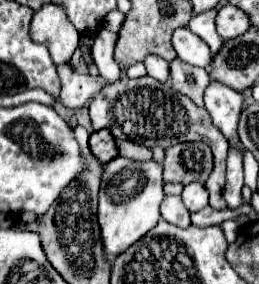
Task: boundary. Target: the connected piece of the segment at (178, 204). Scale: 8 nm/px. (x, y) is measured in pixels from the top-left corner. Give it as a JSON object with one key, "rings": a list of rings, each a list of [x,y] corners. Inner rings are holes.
{"rings":[[[166,197],[162,201],[160,213],[162,213],[162,219],[172,223],[172,225],[178,225],[178,227],[190,225],[190,211],[184,207],[180,197]]]}

